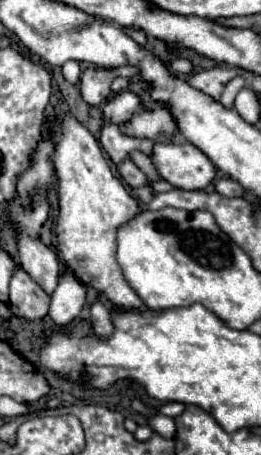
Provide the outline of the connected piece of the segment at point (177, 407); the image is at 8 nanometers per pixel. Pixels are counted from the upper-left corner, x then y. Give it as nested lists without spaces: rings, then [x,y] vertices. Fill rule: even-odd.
[[[171,401],[171,403],[163,403],[161,405],[161,409],[159,409],[159,413],[161,415],[167,415],[167,417],[177,417],[177,415],[181,415],[183,411],[185,411],[185,403],[177,403],[177,401]]]

